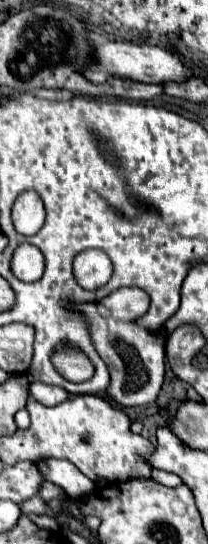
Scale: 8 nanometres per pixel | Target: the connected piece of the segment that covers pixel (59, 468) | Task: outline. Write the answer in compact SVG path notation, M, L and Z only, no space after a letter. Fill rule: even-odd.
M46 459L37 461L36 465L44 479L61 487L70 499L77 500L96 489L95 483L67 460Z

